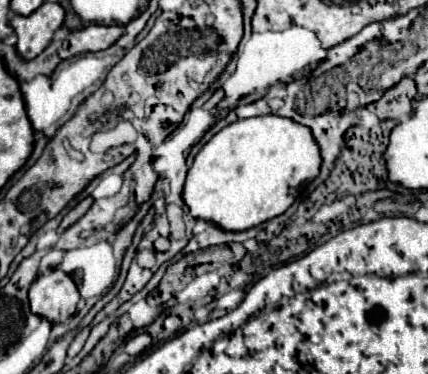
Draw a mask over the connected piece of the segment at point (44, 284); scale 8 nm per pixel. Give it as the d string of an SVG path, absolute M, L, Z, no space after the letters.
M53 268L47 274L37 276L29 288L31 312L49 322L71 318L79 300L81 294L77 284L61 268Z

